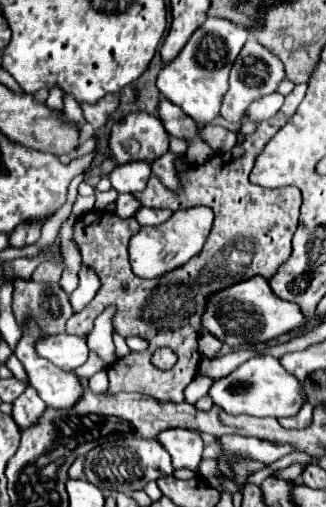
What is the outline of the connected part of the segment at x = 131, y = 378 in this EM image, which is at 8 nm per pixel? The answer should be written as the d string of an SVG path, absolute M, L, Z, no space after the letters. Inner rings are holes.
M299 84L287 98L283 108L269 120L259 122L253 134L245 136L243 146L235 146L231 152L215 154L205 164L191 166L185 174L179 174L185 190L179 194L169 192L157 176L149 178L149 184L143 192L135 194L143 206L149 208L169 208L183 210L191 206L207 206L215 212L213 230L203 246L203 250L193 256L179 270L161 274L159 278L145 280L137 278L129 264L129 240L139 232L139 222L129 218L127 222L119 220L113 212L91 210L75 222L75 242L81 250L83 264L93 268L101 278L101 288L97 296L91 300L87 308L79 314L73 314L66 322L67 334L87 336L93 330L93 320L105 306L115 304L117 314L113 318L113 326L121 336L139 336L149 342L145 352L131 354L121 358L119 362L109 366L111 388L107 394L115 392L139 392L153 398L163 398L171 402L183 400L185 386L195 378L201 354L199 354L199 334L205 332L201 324L201 316L205 312L207 300L233 286L237 282L249 280L253 276L263 276L271 280L277 268L291 256L291 238L297 230L299 208L301 208L301 192L295 186L287 188L261 188L249 182L249 170L253 168L253 156L257 156L271 134L275 134L297 110L303 100L307 84ZM169 346L179 356L177 364L171 370L159 370L151 364L151 356L157 348Z

